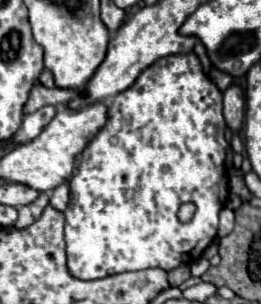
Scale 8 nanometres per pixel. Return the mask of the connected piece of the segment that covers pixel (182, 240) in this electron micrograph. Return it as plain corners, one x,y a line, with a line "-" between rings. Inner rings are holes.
194,52
174,54
174,56
160,58
152,66
148,66
130,88
116,94
116,98
112,100
112,104
108,108
104,128
88,142
88,146
80,154
78,168
70,178
70,202
68,202
68,208
64,210
64,216
66,216
64,236
66,236
68,268
70,268
72,276
82,278
82,280
94,280
94,278
104,278
110,274
146,270
146,268
162,268
162,270
170,272
172,268
176,268
180,264
192,264
196,258
200,258
204,254
204,250
212,244
212,240
216,238
218,214
224,208
226,198
228,198
228,176
226,176
226,168
224,168
226,148
228,148
228,142
226,142
226,122
222,116
222,92
202,72
202,64
200,64
198,56
-
184,202
196,204
196,214
192,216
190,222
178,220
178,208

